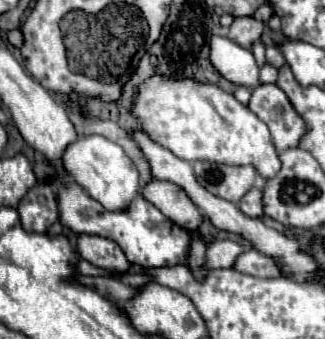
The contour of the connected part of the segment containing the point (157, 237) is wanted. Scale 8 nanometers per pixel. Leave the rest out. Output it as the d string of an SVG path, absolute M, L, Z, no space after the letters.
M73 179L63 181L57 187L57 199L59 199L59 219L65 227L69 227L77 235L99 235L105 239L115 241L123 253L127 255L127 261L141 267L173 267L187 263L189 257L189 233L181 229L177 223L167 219L153 203L149 203L145 197L133 199L127 213L113 213L107 211L101 203L91 199Z

